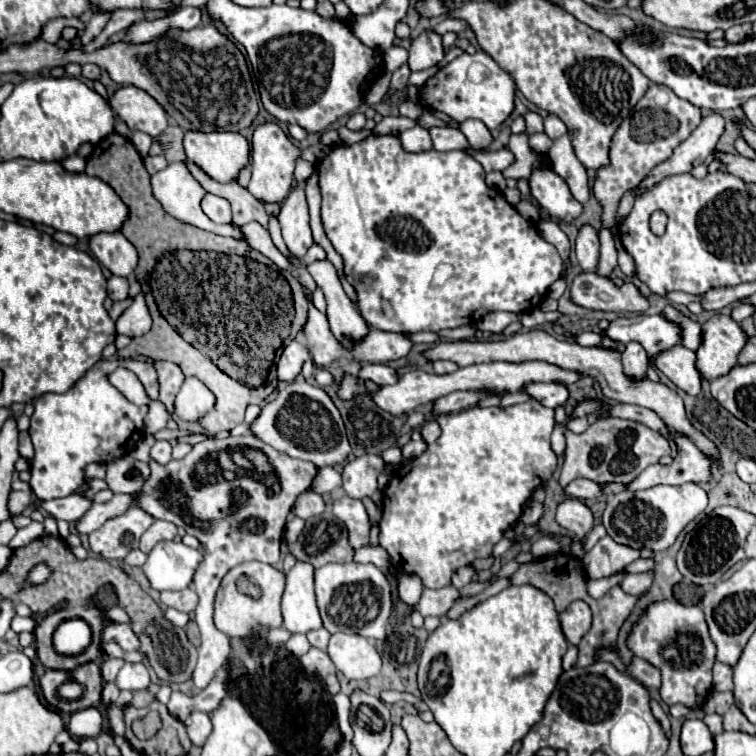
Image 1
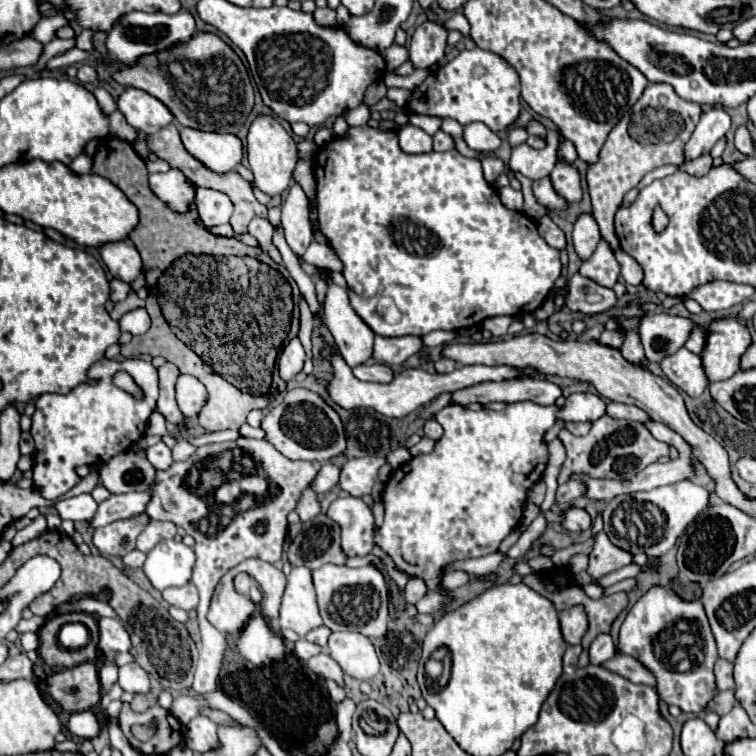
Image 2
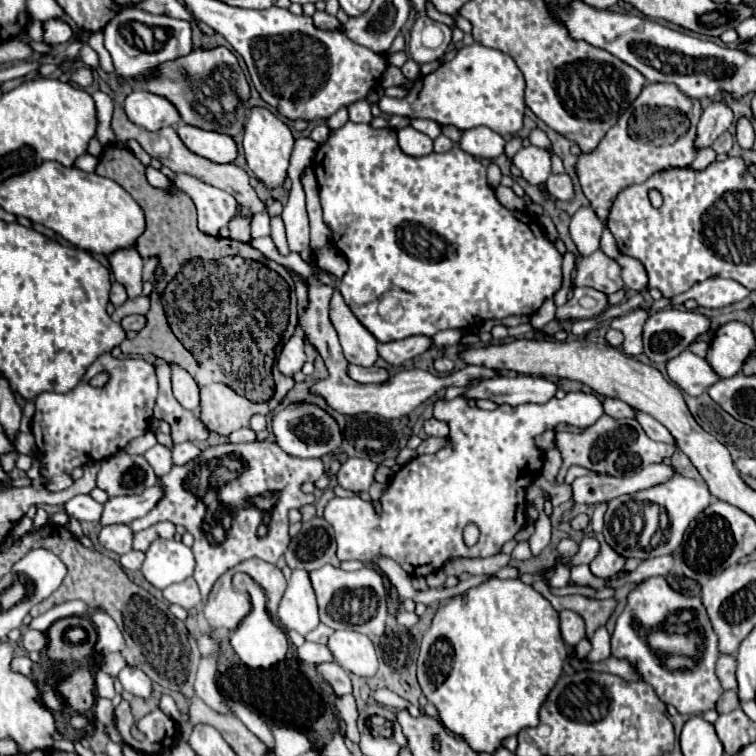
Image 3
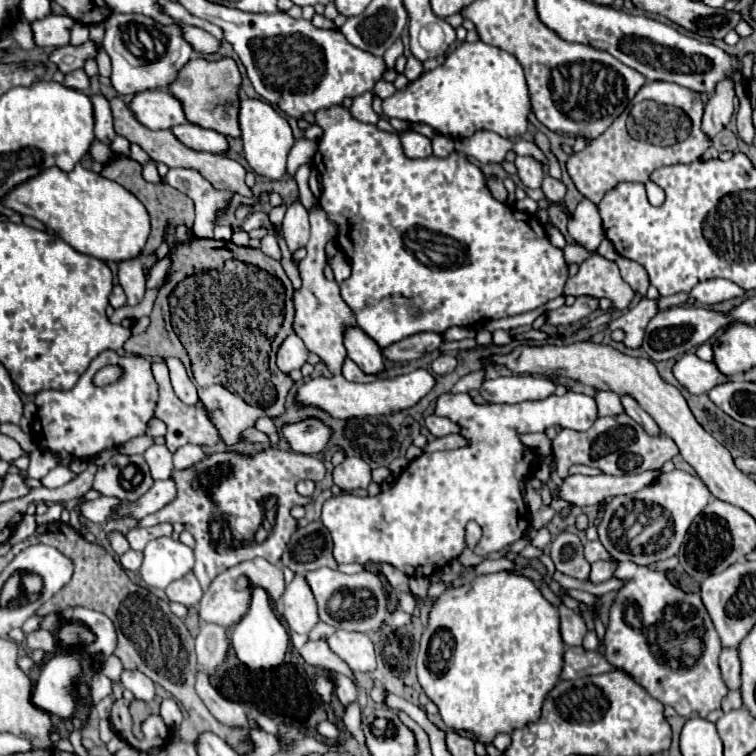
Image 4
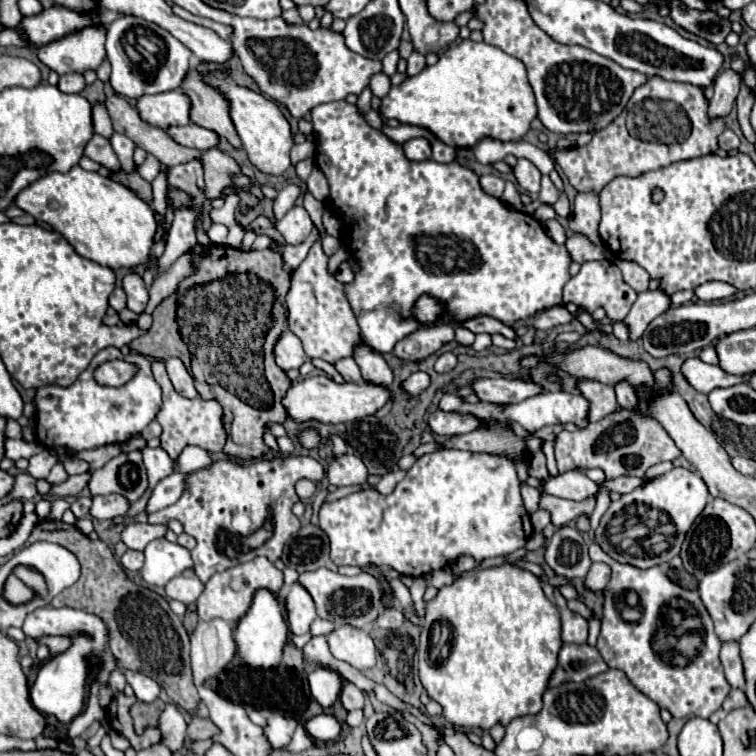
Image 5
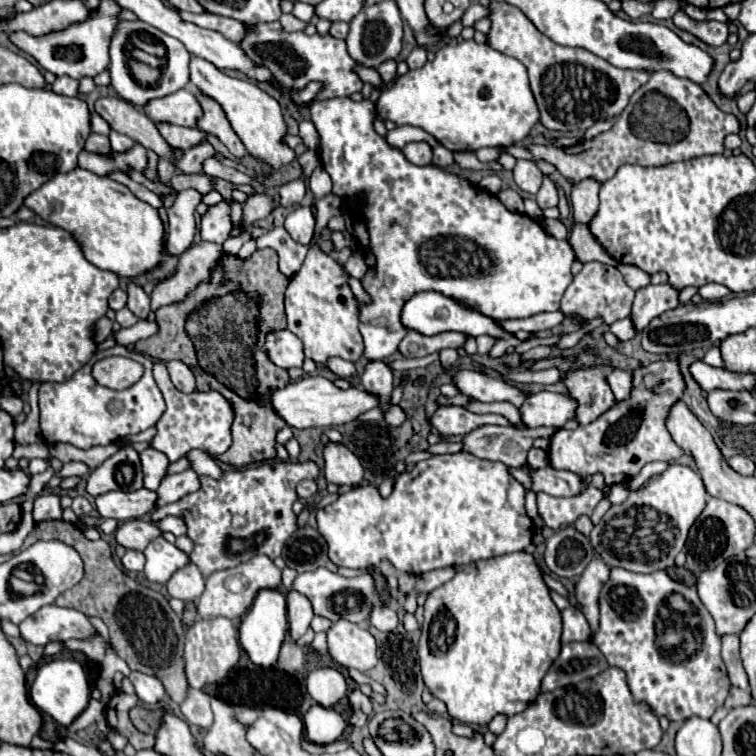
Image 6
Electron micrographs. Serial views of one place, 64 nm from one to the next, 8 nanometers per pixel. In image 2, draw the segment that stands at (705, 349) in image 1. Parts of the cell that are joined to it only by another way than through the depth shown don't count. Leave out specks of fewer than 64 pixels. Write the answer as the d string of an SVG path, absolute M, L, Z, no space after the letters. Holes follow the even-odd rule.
M720 318L708 326L706 346L700 354L710 382L726 380L740 368L740 356L752 344L748 328L736 318Z

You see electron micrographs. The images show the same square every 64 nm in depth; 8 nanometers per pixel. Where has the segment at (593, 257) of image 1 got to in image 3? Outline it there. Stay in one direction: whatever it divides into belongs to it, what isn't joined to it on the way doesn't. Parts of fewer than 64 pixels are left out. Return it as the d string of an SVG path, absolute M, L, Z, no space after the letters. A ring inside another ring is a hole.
M580 208L570 222L570 236L580 252L580 256L590 256L600 248L600 236L602 236L602 224L596 212L592 208Z

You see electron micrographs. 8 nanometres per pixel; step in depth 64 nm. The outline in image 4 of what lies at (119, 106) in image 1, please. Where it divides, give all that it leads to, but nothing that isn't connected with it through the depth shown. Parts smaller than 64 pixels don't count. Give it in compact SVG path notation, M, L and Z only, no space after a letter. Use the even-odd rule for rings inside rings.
M168 90L136 92L128 108L136 116L136 120L150 130L174 128L186 122L180 102Z

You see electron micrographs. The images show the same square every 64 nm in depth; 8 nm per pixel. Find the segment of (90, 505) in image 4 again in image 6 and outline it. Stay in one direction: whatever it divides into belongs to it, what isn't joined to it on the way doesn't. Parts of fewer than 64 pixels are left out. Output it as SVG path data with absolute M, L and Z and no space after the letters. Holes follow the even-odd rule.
M142 488L140 492L106 492L96 496L96 510L102 518L116 518L126 522L130 518L140 518L154 510L156 492Z

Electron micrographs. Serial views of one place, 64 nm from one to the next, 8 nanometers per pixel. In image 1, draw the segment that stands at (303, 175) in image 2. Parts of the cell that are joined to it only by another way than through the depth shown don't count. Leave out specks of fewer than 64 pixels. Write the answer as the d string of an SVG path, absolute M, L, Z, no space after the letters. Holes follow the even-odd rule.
M298 158L298 160L296 160L296 172L294 172L296 182L298 182L298 184L304 184L304 180L308 180L308 176L312 174L312 170L314 170L314 166L312 166L308 160Z

